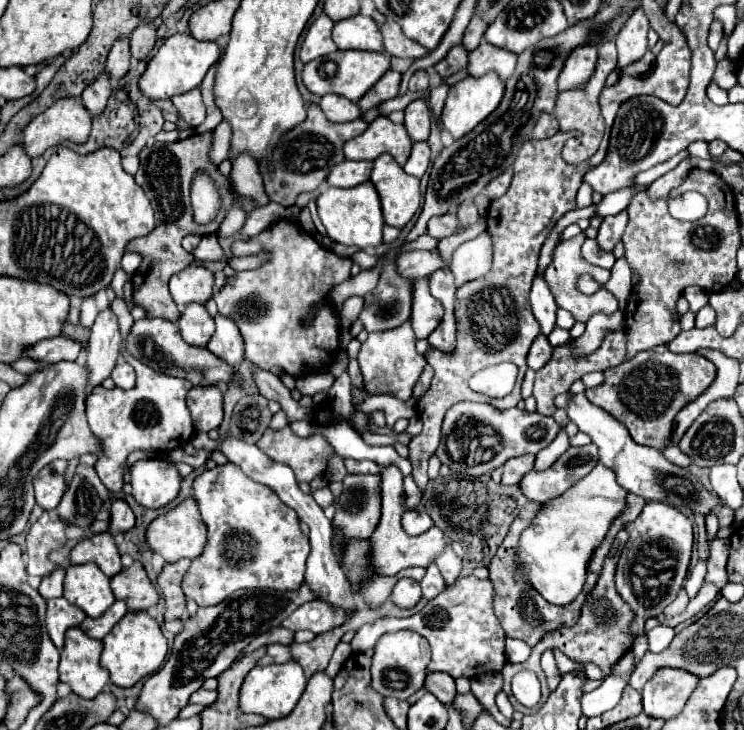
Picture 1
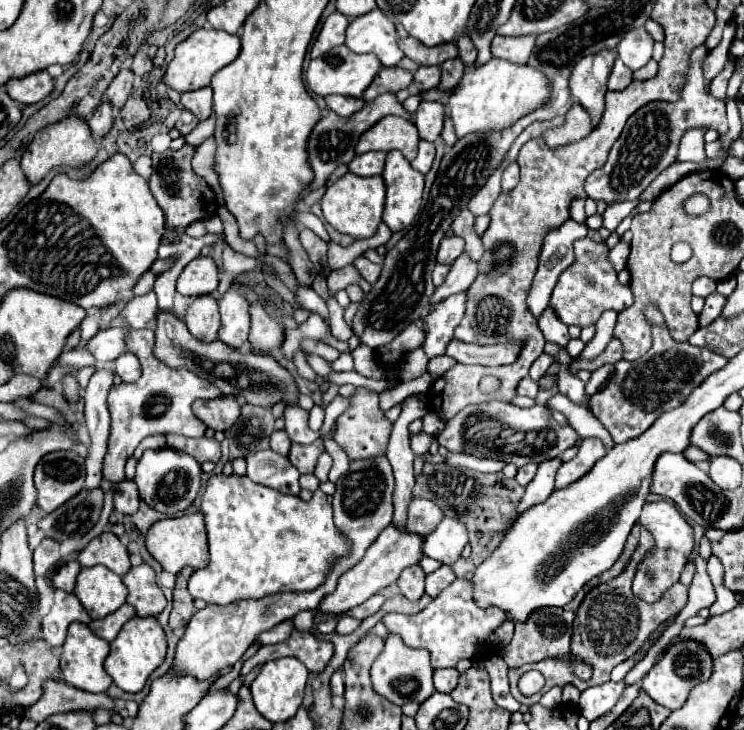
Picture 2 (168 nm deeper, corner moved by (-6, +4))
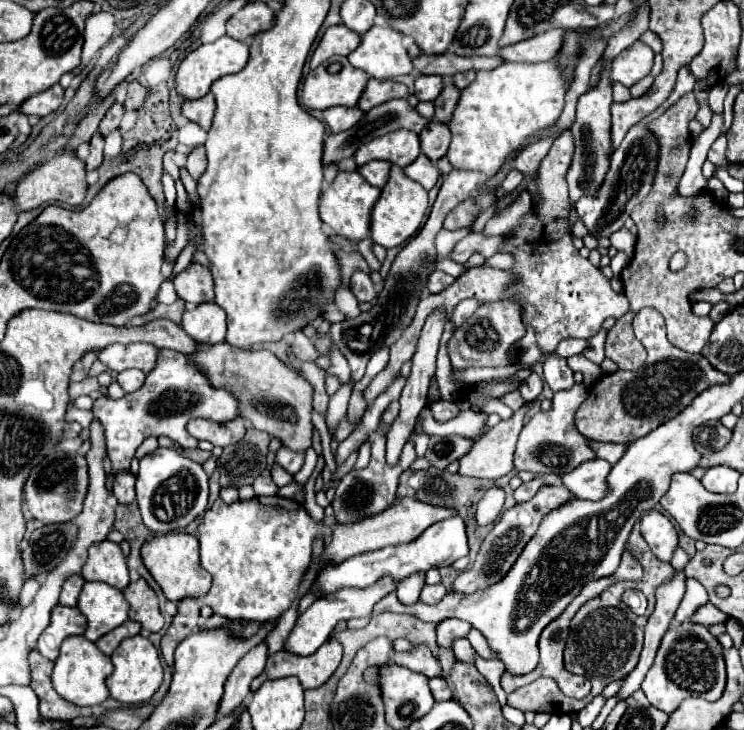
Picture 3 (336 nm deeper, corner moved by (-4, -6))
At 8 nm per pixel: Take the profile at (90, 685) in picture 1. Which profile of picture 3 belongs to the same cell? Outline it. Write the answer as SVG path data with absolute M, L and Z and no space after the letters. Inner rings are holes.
M83 635L81 637L67 637L61 645L61 653L55 661L55 669L53 669L53 685L55 685L55 691L75 703L75 705L83 705L83 707L91 707L91 705L99 705L103 703L107 697L109 697L109 689L105 685L105 679L107 675L113 671L113 663L111 659L101 653L95 643L91 643L89 639L85 639Z

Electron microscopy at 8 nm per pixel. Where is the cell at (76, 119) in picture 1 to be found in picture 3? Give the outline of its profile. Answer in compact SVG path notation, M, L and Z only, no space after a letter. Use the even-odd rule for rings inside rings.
M59 151L53 159L39 163L33 171L29 171L17 185L15 201L19 211L35 209L47 201L63 201L67 205L81 205L87 193L87 179L85 179L85 163L73 151Z

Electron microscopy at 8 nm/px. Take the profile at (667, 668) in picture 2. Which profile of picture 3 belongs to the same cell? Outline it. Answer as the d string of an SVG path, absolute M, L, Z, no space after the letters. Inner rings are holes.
M691 621L671 627L661 641L653 667L647 671L641 691L649 703L665 713L673 713L683 699L701 697L707 701L717 701L725 691L725 663L723 649L717 639L703 627Z

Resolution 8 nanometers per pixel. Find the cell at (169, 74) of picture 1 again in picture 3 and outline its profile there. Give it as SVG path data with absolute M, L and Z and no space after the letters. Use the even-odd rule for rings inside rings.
M219 37L217 41L213 43L207 43L207 45L199 45L195 51L189 51L187 57L181 61L179 69L177 69L177 75L175 75L175 87L177 87L177 93L183 95L185 99L201 99L209 93L209 87L213 81L217 81L219 77L223 75L231 75L231 73L237 73L245 67L249 59L249 49L245 43L241 41L235 41L231 37Z

